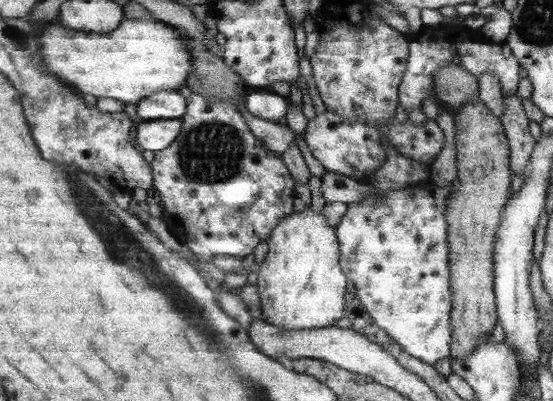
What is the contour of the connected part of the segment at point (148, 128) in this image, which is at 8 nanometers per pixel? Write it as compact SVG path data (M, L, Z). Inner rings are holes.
M182 118L142 121L137 128L137 144L143 150L153 153L165 151L175 144L181 132L183 132Z

